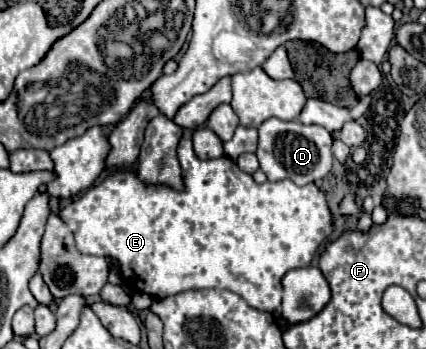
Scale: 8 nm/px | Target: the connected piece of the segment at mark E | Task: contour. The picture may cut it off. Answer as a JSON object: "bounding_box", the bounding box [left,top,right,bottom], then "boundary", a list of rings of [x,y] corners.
{"bounding_box":[59,138,333,312],"boundary":[[[187,138],[179,142],[179,162],[185,192],[175,192],[167,186],[145,186],[133,172],[117,170],[65,206],[59,216],[71,228],[77,248],[83,254],[119,260],[123,280],[153,298],[187,290],[221,288],[237,292],[251,308],[265,312],[279,308],[283,296],[281,276],[287,270],[307,266],[317,246],[333,230],[325,194],[315,184],[295,186],[289,180],[257,184],[251,174],[241,172],[227,156],[215,160],[197,158]]]}

